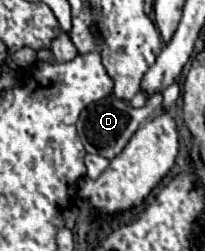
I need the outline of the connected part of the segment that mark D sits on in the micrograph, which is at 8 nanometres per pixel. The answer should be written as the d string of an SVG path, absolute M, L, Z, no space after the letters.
M161 93L159 95L153 95L151 101L141 107L141 109L135 109L129 105L129 101L123 101L123 99L117 99L115 95L107 95L105 99L89 105L81 115L79 115L79 121L77 121L77 133L81 137L81 143L85 147L85 151L97 151L101 153L101 157L105 159L113 159L117 157L123 147L127 145L127 139L133 137L133 133L147 121L147 117L161 107Z

